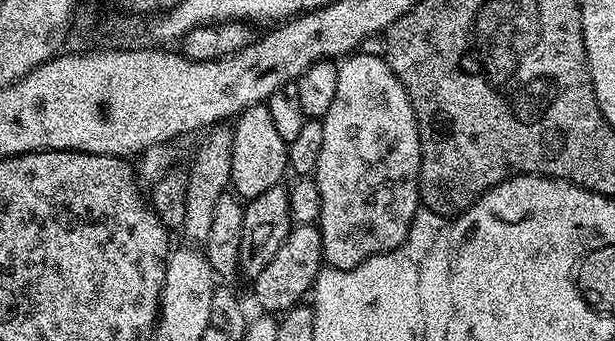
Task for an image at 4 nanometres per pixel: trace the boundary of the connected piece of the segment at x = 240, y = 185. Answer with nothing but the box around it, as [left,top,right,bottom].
[230,103,289,201]

